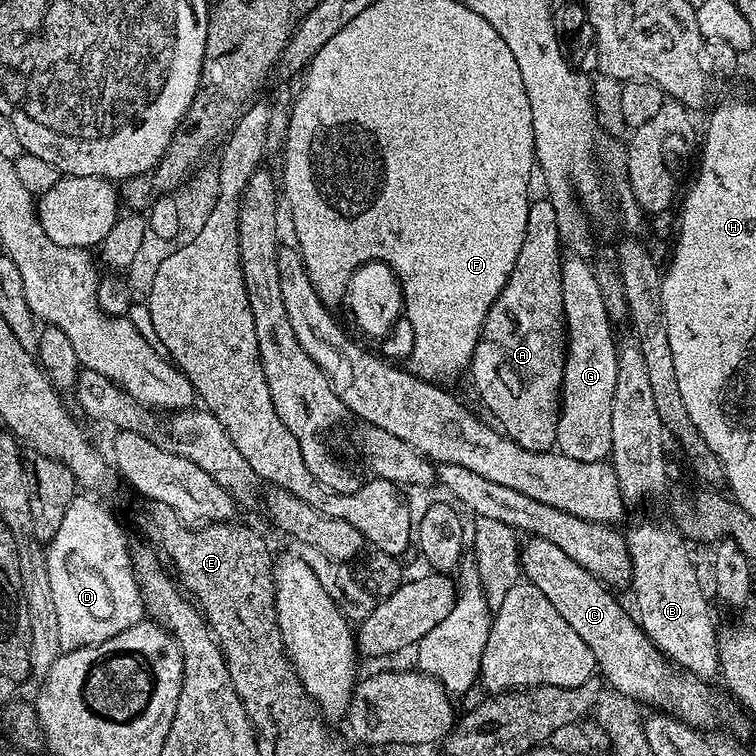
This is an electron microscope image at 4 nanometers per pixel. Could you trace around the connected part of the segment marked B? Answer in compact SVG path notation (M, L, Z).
M644 520L634 525L629 531L626 532L627 548L632 566L632 580L630 583L630 590L634 592L634 602L636 604L636 618L639 625L644 629L644 632L654 642L654 646L659 652L664 653L669 660L678 668L683 668L684 671L689 672L692 676L696 676L699 680L708 682L711 681L711 676L714 677L720 671L720 638L718 635L718 627L716 628L716 620L712 617L712 608L708 605L708 596L704 593L704 588L700 585L700 576L696 573L696 564L692 561L692 556L688 553L690 547L689 541L683 534L680 533L679 527L675 523L669 522L667 524L664 520Z

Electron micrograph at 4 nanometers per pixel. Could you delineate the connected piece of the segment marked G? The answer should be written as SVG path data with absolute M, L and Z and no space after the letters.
M575 254L569 255L561 263L562 302L564 303L564 326L568 334L568 353L564 359L564 390L560 394L560 417L556 448L566 458L578 458L578 462L607 461L612 454L612 407L614 406L614 386L618 382L618 340L612 337L610 310L602 298L598 286L596 269L587 259Z

